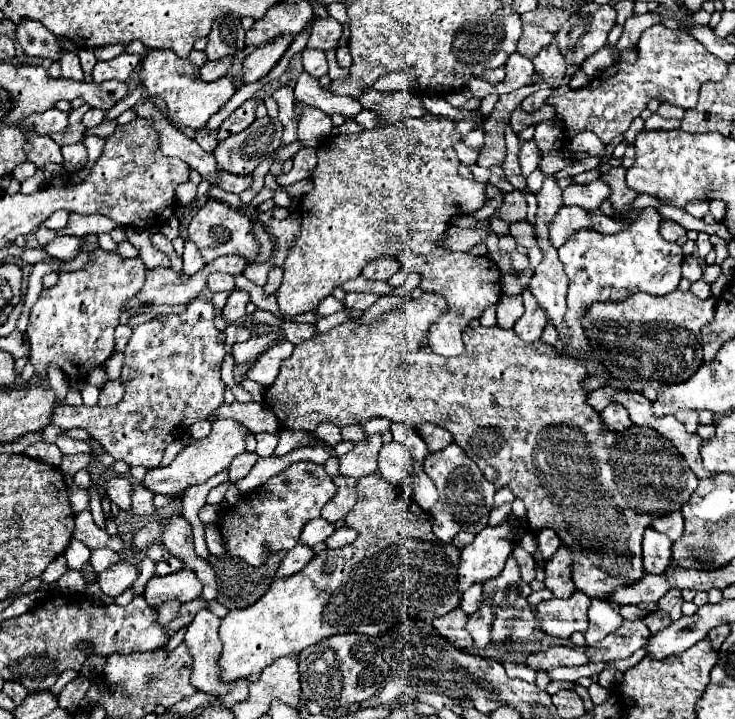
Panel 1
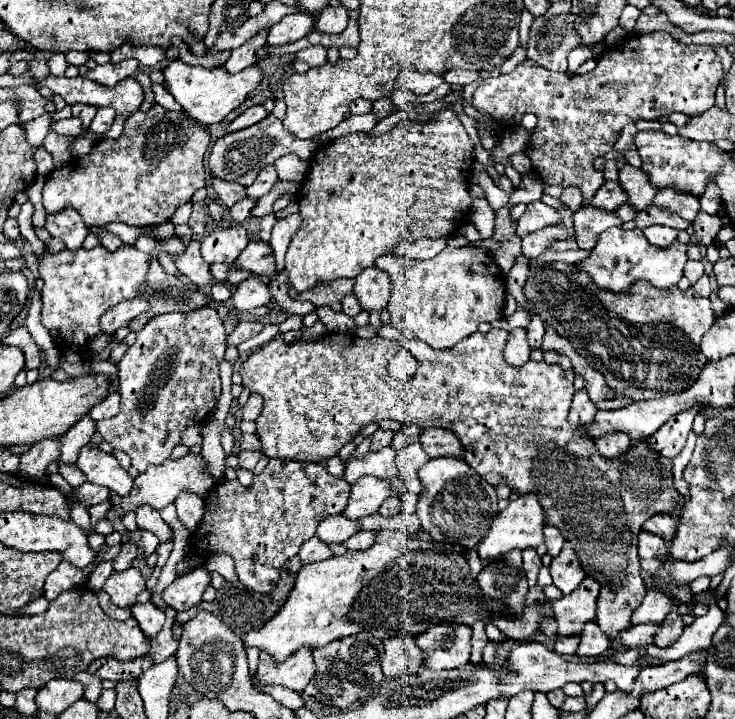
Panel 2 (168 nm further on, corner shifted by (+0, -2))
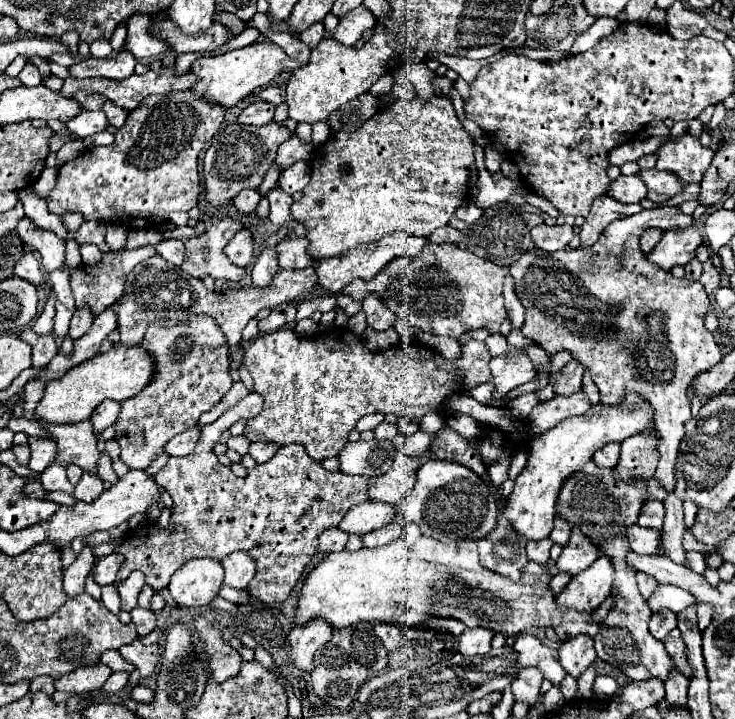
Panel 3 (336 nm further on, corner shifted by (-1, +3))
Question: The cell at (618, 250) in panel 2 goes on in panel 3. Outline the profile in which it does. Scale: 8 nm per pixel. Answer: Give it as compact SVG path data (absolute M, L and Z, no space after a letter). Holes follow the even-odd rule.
M672 227L666 229L656 249L650 253L650 261L664 271L670 271L674 265L686 265L694 259L696 249L702 245L702 233L696 227Z

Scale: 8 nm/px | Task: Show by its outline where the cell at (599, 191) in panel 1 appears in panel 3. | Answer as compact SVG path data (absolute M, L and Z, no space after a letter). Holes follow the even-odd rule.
M620 175L610 185L608 195L622 201L622 203L640 203L646 197L646 185L642 183L642 179L638 175L634 175L634 177Z

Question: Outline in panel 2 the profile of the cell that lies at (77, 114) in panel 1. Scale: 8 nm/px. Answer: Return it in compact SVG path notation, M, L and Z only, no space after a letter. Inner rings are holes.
M75 104L71 110L73 110L73 114L79 116L79 120L81 120L81 124L83 124L85 130L89 128L89 124L91 124L95 112L97 112L97 108L95 106L89 106L89 104L87 106L85 104Z

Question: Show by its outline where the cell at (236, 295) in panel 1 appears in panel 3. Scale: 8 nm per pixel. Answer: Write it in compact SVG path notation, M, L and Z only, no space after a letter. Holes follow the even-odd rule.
M276 245L262 249L260 257L256 259L254 267L252 267L252 281L254 287L266 287L272 281L272 275L280 269L278 265L278 253L276 253Z

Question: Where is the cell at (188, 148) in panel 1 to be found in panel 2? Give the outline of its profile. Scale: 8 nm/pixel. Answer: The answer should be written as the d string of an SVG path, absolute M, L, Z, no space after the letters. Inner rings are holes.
M211 178L211 186L213 190L217 192L219 200L225 204L225 206L233 206L237 200L241 200L245 196L245 188L237 182L227 182L227 180L221 180L221 178Z

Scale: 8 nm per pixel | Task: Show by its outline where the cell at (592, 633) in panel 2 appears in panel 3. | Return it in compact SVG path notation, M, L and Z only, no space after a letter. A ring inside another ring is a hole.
M586 635L572 637L564 641L558 649L558 661L564 667L564 671L572 677L578 677L588 665L592 665L596 659L594 641Z

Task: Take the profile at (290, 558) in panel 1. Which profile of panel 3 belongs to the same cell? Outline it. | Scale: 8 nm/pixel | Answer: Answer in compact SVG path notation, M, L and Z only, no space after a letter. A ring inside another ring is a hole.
M330 529L330 531L324 531L318 537L318 543L320 543L320 551L322 553L342 551L346 547L346 543L348 543L348 533L340 531L340 529Z

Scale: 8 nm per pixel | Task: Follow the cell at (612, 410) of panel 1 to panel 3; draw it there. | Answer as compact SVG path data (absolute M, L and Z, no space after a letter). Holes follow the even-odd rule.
M608 443L606 447L602 447L594 453L592 461L598 467L614 467L618 463L618 455L620 455L620 445L618 443Z

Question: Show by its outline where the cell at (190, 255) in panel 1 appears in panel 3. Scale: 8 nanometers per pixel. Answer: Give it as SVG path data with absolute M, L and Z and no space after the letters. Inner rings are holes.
M162 239L158 245L154 245L156 249L156 255L160 255L162 259L174 263L174 265L180 265L184 261L184 243L182 241L176 241L176 239Z

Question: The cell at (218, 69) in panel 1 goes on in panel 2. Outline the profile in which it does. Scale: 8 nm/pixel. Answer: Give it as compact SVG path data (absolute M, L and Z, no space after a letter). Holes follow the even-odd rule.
M261 32L261 36L253 36L253 40L247 40L243 46L239 46L237 50L233 50L231 56L229 56L229 60L223 64L223 68L229 74L235 74L235 72L239 72L239 70L255 64L257 62L255 50L261 48L261 46L265 46L265 36L267 36L267 32Z

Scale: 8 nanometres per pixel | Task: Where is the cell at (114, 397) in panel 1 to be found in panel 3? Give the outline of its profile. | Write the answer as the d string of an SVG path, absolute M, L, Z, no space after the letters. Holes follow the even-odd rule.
M102 401L100 407L98 407L98 409L92 413L92 417L90 417L90 421L92 421L92 425L94 425L94 435L100 437L100 433L102 433L106 427L114 425L116 419L118 419L118 413L120 413L120 403Z

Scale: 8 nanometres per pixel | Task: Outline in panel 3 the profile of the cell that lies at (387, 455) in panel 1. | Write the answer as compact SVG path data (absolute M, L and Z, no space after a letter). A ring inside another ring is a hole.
M356 441L348 443L342 453L338 455L340 471L346 475L366 475L366 477L378 477L386 473L394 459L398 455L398 449L392 441Z

